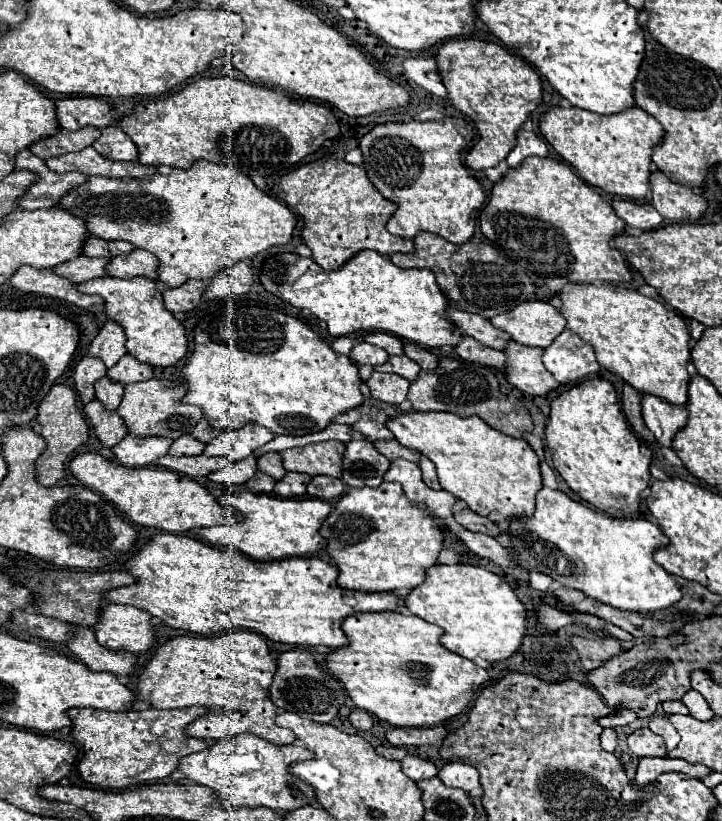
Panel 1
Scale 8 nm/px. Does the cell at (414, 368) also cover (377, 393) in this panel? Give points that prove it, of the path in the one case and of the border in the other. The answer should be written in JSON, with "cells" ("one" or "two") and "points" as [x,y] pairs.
{"cells":"two","points":[[377,369],[378,371],[384,373],[395,373],[396,375],[401,375],[402,377],[404,377],[404,379],[407,379],[411,384]]}

